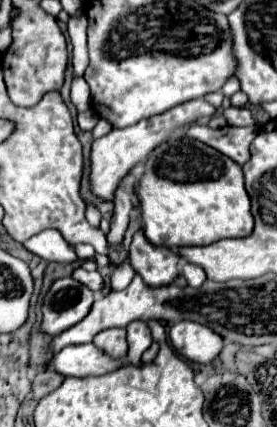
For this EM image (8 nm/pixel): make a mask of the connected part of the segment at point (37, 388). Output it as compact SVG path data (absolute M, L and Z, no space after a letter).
M42 371L32 379L32 397L36 401L40 401L44 395L48 395L50 391L54 391L60 383L64 381L64 377L60 377L58 373L50 373L50 371Z

